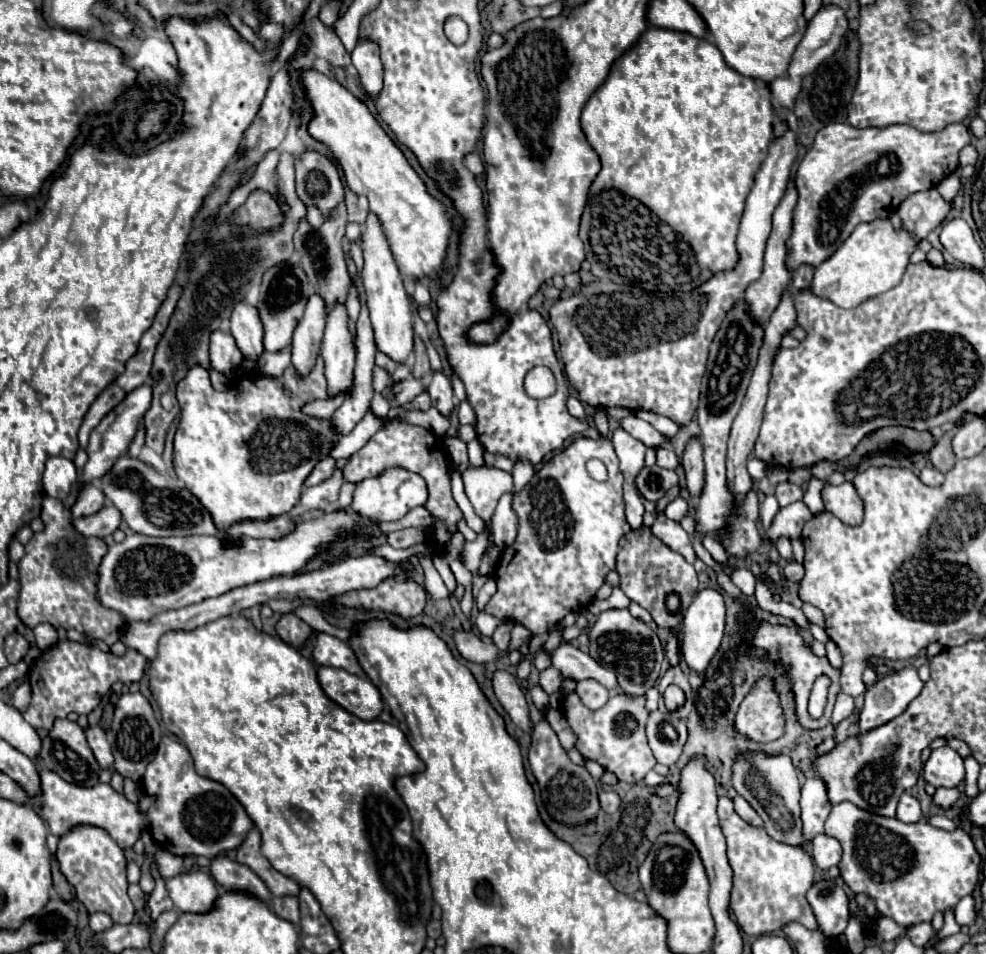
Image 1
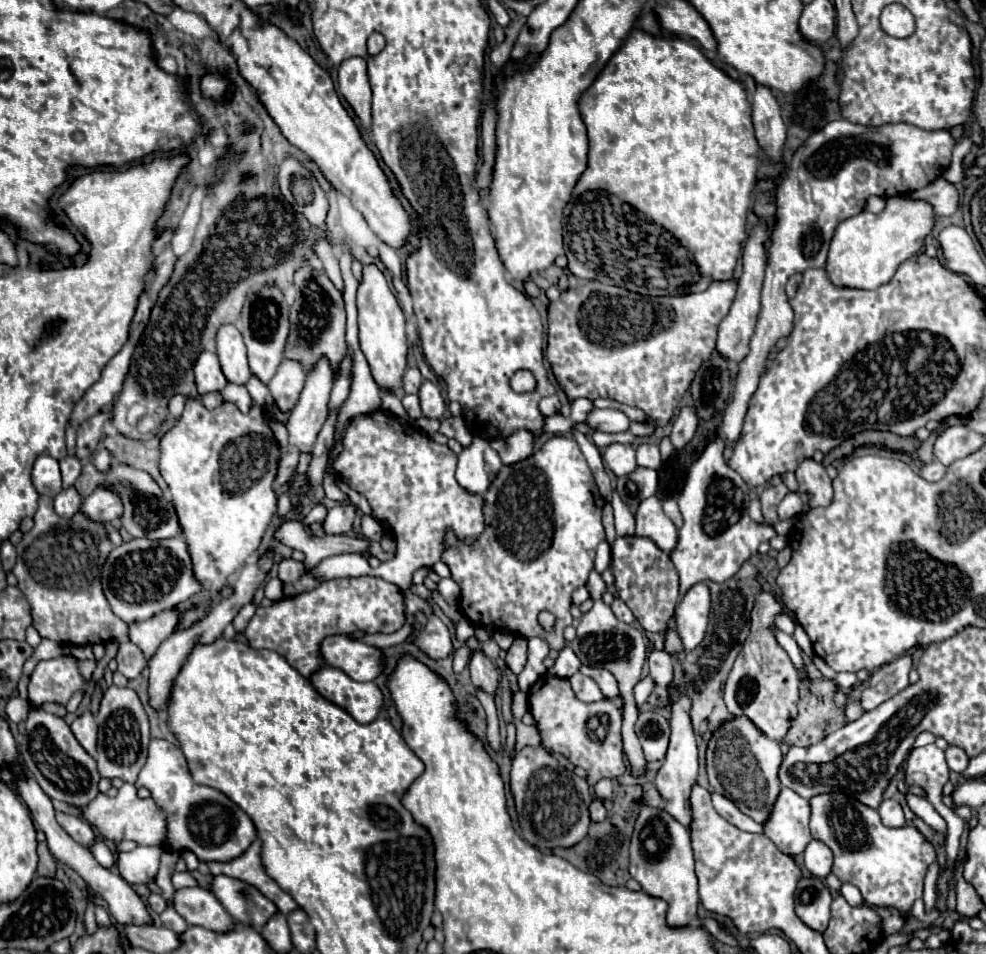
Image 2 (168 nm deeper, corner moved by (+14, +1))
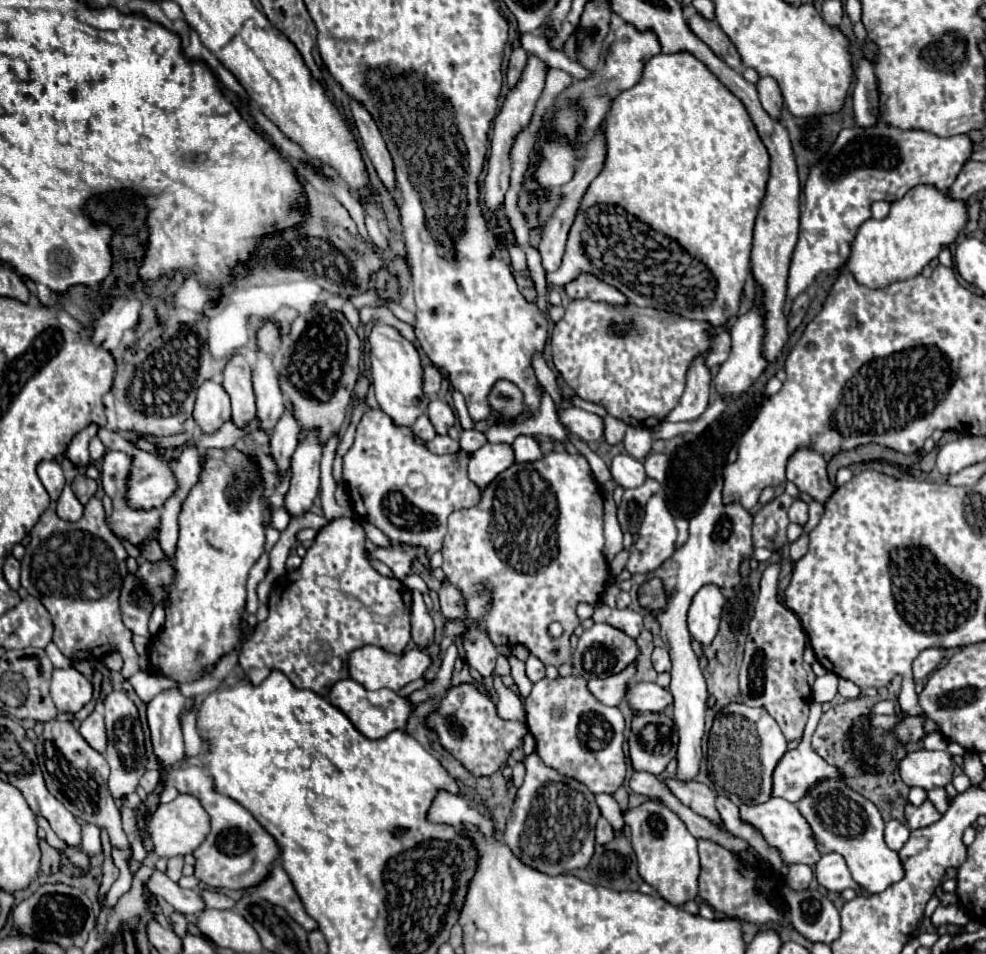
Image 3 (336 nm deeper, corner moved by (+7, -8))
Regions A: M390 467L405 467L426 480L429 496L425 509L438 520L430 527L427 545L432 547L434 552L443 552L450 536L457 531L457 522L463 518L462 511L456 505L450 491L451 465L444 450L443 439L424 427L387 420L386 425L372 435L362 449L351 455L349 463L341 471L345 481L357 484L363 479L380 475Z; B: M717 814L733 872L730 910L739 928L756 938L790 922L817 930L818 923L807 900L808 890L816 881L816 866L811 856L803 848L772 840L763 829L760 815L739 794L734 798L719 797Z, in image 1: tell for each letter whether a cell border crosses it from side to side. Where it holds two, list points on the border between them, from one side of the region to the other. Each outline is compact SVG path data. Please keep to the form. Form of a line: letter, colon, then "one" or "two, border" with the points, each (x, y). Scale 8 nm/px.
A: one
B: two, border (733, 798), (734, 810), (747, 822), (762, 827)

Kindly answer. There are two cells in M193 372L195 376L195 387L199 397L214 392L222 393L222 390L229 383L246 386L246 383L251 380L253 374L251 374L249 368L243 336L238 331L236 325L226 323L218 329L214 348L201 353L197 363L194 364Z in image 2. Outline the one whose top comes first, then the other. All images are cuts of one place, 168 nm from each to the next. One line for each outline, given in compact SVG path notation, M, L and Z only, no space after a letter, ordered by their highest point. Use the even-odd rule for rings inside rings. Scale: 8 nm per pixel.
M226 323L218 329L213 349L226 381L246 386L253 374L249 368L243 336L236 325Z
M214 349L201 353L197 363L194 364L193 372L199 397L214 392L222 393L229 384L222 375L222 368Z

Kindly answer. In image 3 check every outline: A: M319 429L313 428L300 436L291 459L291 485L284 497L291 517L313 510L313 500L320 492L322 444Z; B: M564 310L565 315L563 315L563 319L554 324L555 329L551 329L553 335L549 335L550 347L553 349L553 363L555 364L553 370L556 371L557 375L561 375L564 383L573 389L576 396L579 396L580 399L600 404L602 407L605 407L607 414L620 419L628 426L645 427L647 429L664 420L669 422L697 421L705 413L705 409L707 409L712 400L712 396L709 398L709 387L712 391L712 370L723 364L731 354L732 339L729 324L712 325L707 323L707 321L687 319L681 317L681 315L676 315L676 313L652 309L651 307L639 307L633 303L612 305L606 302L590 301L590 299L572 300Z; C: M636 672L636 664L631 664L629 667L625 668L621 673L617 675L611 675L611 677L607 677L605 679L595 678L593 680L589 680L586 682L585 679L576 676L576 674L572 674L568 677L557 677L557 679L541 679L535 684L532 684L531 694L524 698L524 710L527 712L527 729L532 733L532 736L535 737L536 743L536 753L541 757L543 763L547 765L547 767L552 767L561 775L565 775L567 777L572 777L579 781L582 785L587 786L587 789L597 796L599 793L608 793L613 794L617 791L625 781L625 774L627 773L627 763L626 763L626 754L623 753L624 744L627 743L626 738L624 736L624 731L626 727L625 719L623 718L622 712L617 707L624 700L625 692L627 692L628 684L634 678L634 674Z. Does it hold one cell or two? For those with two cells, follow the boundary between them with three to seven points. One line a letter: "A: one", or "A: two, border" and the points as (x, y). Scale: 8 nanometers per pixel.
A: one
B: two, border (711, 370), (701, 355), (692, 361), (686, 373), (684, 390), (666, 419)
C: two, border (586, 682), (587, 689), (598, 700), (604, 704), (616, 706)

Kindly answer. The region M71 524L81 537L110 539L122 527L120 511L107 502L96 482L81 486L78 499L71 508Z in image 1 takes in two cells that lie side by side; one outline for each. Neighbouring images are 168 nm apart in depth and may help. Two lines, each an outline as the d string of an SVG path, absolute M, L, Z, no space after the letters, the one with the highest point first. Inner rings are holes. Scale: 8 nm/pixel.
M91 482L81 486L78 499L71 508L73 518L92 516L107 505L106 497L96 482Z
M107 502L104 508L92 516L72 517L71 524L81 537L98 537L108 540L117 529L122 527L123 519L120 511Z

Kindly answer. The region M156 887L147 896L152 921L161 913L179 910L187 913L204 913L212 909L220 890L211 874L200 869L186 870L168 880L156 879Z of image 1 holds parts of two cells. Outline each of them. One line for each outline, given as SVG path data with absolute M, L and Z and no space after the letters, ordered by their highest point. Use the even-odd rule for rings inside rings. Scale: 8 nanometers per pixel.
M193 868L165 880L175 910L187 913L204 913L212 909L220 892L217 885L211 874Z
M156 879L155 884L154 891L147 896L147 906L150 908L150 918L156 922L161 913L175 910L175 905L166 890L165 879Z

